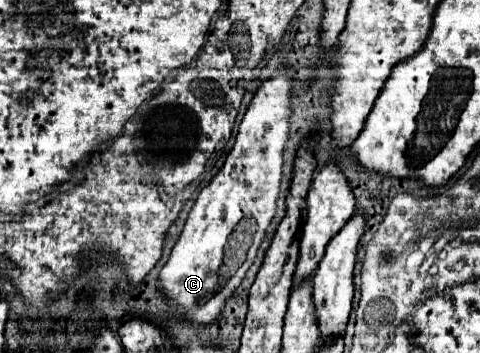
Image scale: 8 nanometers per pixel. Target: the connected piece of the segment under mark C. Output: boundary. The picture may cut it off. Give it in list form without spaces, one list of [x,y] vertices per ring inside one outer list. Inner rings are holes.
[[[277,68],[277,74],[269,80],[263,80],[259,84],[259,88],[255,90],[251,102],[249,102],[249,108],[241,120],[241,126],[239,126],[239,134],[235,138],[235,144],[223,164],[223,168],[219,170],[219,174],[199,192],[187,220],[185,220],[185,228],[177,240],[177,244],[173,246],[171,250],[171,256],[167,260],[167,264],[163,266],[163,270],[159,272],[159,288],[169,296],[173,298],[173,304],[179,306],[181,314],[193,322],[199,322],[199,324],[209,324],[213,322],[221,310],[223,310],[223,304],[225,300],[233,294],[233,290],[241,284],[247,268],[251,266],[255,254],[257,254],[257,248],[265,236],[265,230],[275,214],[275,200],[277,200],[277,194],[279,194],[279,182],[281,182],[281,168],[283,168],[283,150],[285,150],[285,142],[289,138],[289,118],[293,114],[293,108],[291,108],[291,100],[293,100],[293,70],[291,68]],[[243,216],[251,216],[255,218],[257,222],[257,232],[253,236],[253,244],[247,252],[247,258],[245,262],[239,266],[239,270],[229,276],[229,280],[221,286],[221,288],[215,288],[221,280],[221,266],[223,266],[223,250],[225,250],[225,244],[227,244],[227,238],[231,236],[231,232],[235,230],[235,226],[239,224],[239,220]]]

